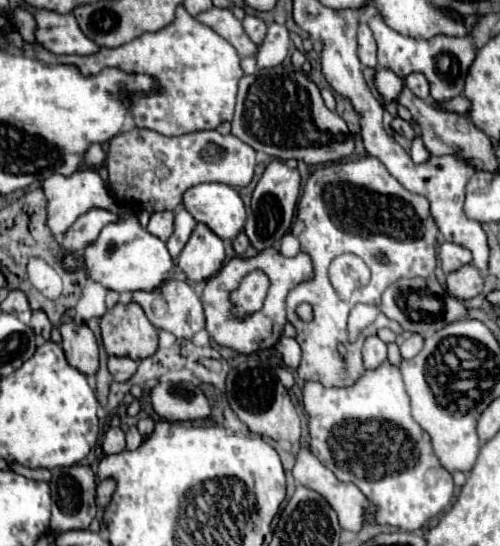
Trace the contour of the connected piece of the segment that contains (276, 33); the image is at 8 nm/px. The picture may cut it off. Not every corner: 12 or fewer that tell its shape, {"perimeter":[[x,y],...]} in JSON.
{"perimeter":[[269,24],[255,54],[259,68],[279,66],[289,52],[289,30]]}

